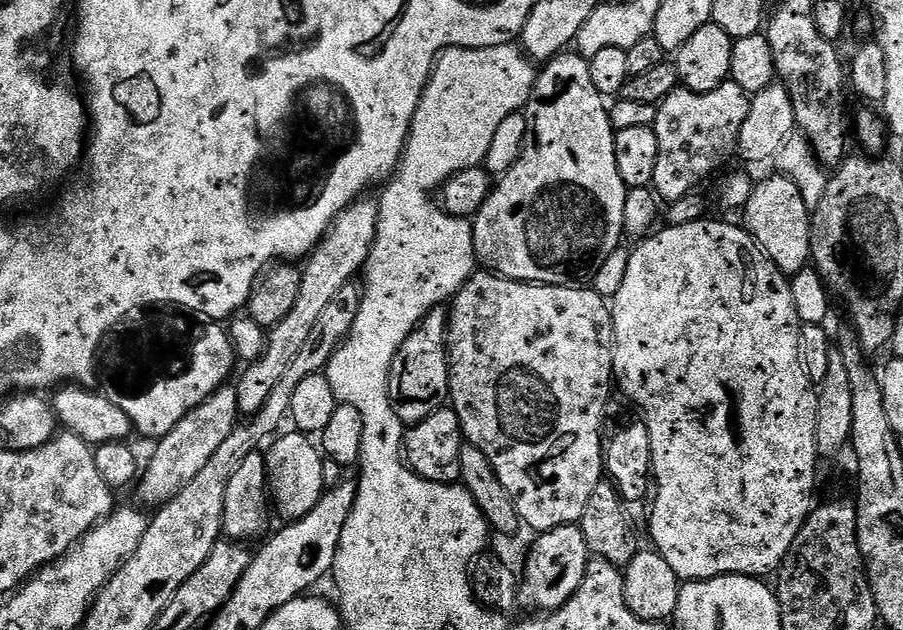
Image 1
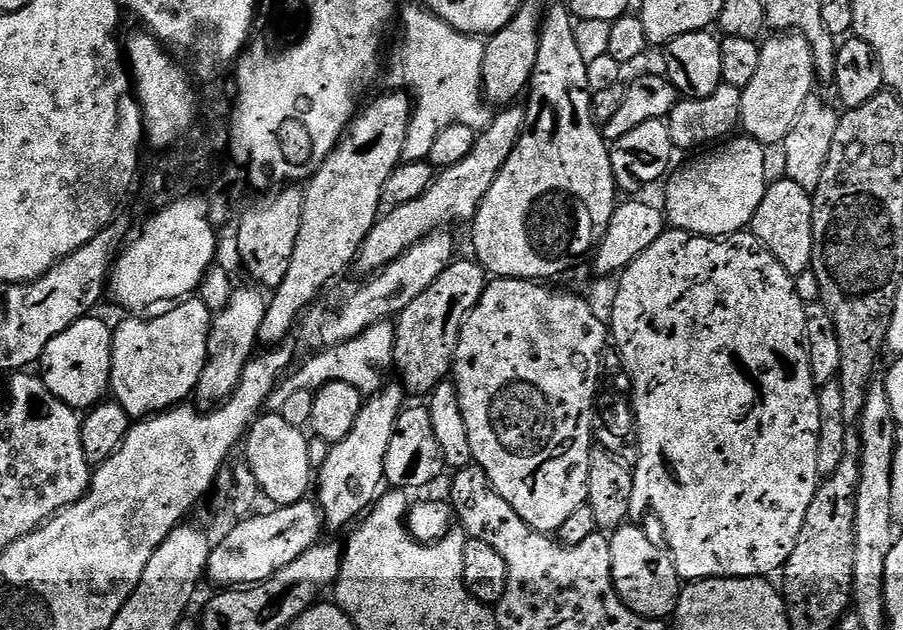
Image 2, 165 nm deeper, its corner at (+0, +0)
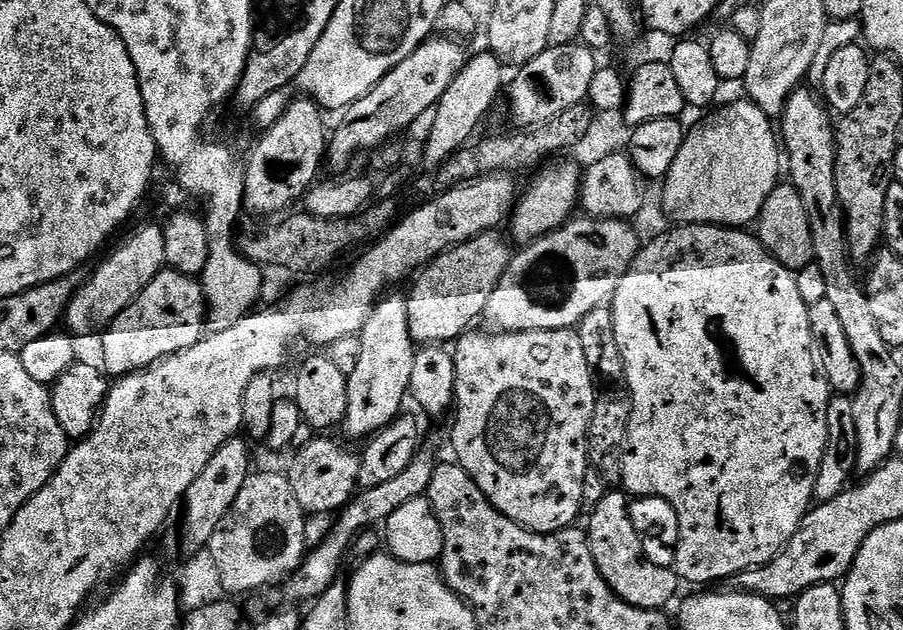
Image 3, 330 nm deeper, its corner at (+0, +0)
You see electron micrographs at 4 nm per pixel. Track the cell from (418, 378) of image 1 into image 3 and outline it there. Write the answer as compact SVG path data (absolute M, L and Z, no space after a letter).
M496 230L483 232L482 235L475 236L473 240L455 244L453 248L448 248L436 259L419 269L418 275L411 281L412 293L407 293L406 296L410 334L417 345L444 346L449 342L455 342L475 325L472 324L475 320L479 321L483 317L490 294L494 293L514 255L514 248L511 248L513 245L507 239L504 241L499 236L500 234Z

